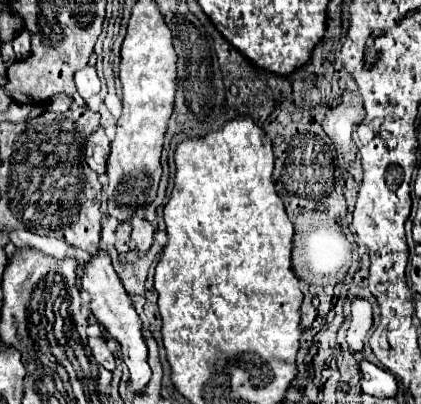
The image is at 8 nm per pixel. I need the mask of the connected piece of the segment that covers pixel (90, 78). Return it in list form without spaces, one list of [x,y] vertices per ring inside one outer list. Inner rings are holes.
[[[92,66],[82,68],[82,72],[78,72],[74,80],[76,80],[76,86],[78,86],[78,94],[84,100],[88,100],[92,94],[100,92],[100,80],[98,80],[96,68],[92,68]]]

